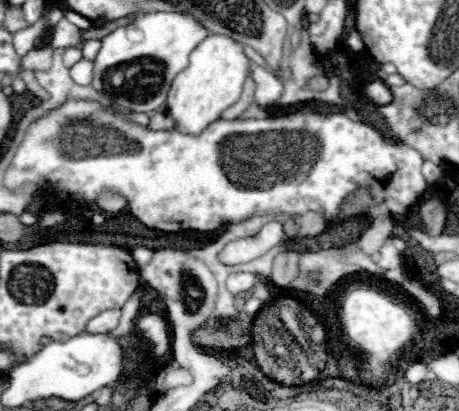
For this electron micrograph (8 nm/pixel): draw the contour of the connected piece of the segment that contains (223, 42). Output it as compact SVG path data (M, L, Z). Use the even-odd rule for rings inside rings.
M224 34L206 36L206 40L202 40L192 50L190 64L174 78L172 88L168 92L168 100L166 100L168 102L168 112L176 120L176 130L198 134L198 132L202 132L202 128L206 128L206 124L218 120L222 110L226 110L228 106L232 106L240 98L244 80L248 76L248 70L250 70L250 58L244 54L244 46L240 42L236 42L236 40L232 40L230 36L224 36Z

